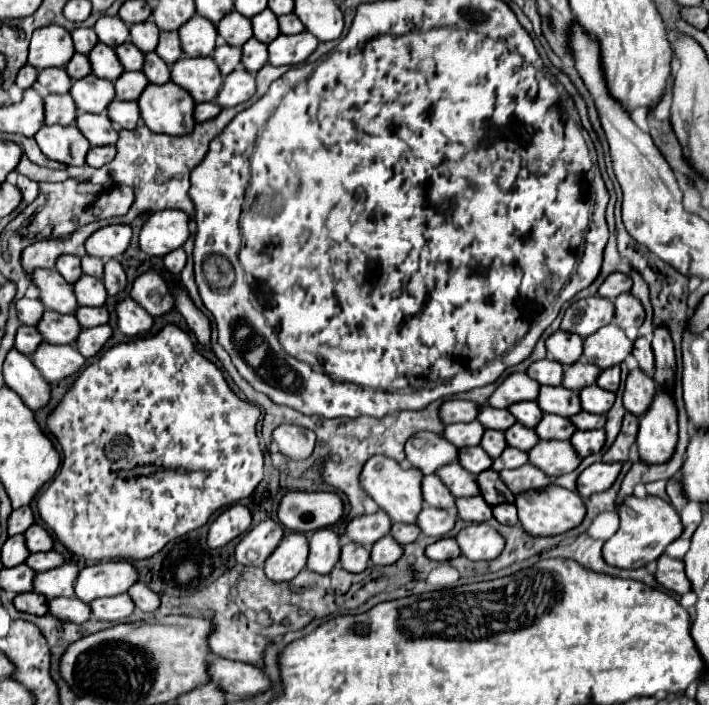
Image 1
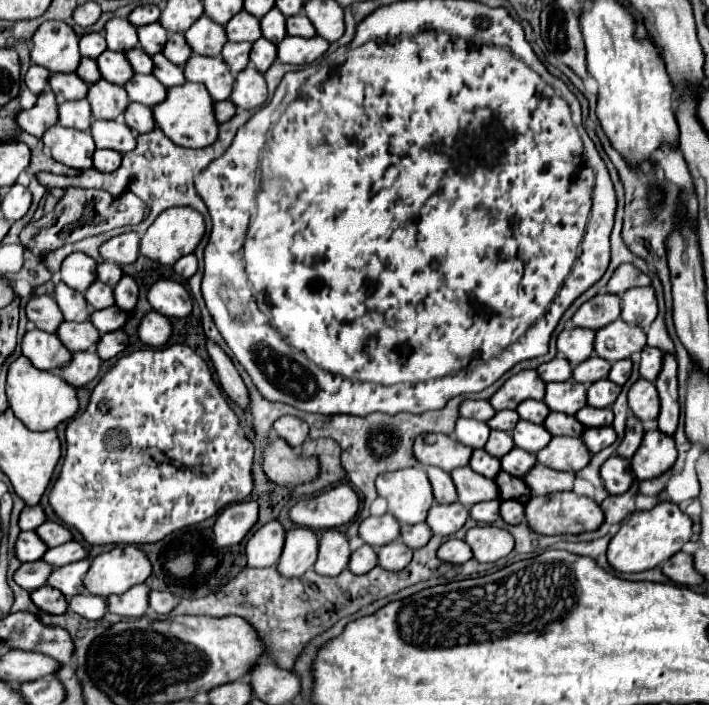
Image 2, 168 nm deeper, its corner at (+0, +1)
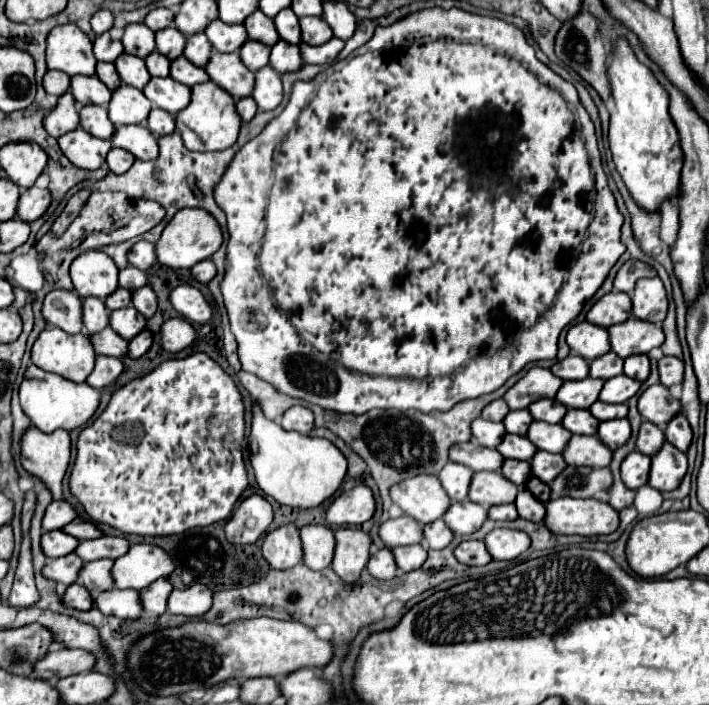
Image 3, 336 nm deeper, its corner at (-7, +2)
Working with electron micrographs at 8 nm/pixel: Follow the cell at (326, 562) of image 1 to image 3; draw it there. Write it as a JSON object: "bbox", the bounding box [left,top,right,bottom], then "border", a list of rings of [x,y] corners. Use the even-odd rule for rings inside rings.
{"bbox":[332,528,370,584],"border":[[[338,528],[336,530],[336,552],[334,552],[334,560],[332,560],[332,570],[348,584],[350,580],[358,580],[362,570],[368,564],[370,558],[370,536],[360,530],[360,528]]]}

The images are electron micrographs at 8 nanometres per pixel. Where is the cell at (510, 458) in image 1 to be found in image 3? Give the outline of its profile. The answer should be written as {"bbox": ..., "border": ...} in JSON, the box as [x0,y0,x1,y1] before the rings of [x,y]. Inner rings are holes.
{"bbox":[530,450,568,484],"border":[[[540,450],[530,460],[530,464],[532,464],[532,474],[546,484],[552,482],[560,472],[564,472],[564,468],[568,468],[562,454],[552,454],[552,452],[544,452],[544,450]]]}

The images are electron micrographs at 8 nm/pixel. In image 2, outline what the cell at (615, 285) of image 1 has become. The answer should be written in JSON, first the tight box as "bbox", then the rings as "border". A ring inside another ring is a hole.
{"bbox":[607,263,651,295],"border":[[[625,263],[625,265],[619,265],[619,267],[615,269],[613,277],[611,277],[609,283],[607,283],[607,291],[621,295],[621,293],[625,293],[625,291],[631,289],[631,287],[641,287],[641,285],[649,285],[649,283],[651,283],[651,281],[649,281],[649,277],[647,277],[645,273],[641,273],[641,271],[635,269],[633,265]]]}

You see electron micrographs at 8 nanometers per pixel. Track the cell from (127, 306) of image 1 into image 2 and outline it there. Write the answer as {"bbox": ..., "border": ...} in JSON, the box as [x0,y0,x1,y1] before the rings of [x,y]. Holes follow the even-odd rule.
{"bbox":[137,311,171,347],"border":[[[147,311],[137,327],[139,339],[149,347],[161,347],[171,337],[171,323],[157,311]]]}

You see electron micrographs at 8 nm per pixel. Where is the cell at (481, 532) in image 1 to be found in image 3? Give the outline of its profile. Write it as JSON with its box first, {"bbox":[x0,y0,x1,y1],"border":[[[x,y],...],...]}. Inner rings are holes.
{"bbox":[484,528,530,560],"border":[[[510,528],[492,530],[484,542],[494,560],[514,560],[530,548],[530,536],[522,530]]]}

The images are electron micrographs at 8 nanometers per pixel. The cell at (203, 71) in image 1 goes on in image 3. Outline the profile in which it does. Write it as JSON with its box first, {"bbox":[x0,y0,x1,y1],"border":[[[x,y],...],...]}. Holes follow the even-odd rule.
{"bbox":[206,52,254,100],"border":[[[214,52],[206,66],[206,72],[210,74],[212,82],[222,86],[236,100],[252,94],[254,72],[244,66],[238,52],[230,52],[230,54]]]}

